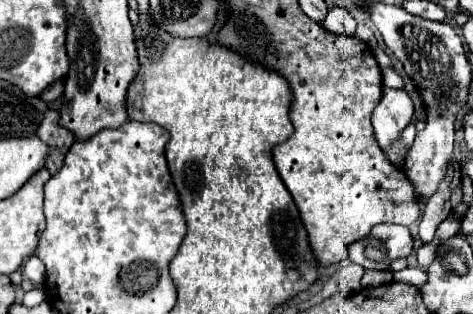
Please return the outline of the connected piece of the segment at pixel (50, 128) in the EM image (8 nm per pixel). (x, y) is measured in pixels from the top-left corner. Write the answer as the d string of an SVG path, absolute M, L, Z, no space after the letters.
M48 111L44 115L44 121L40 123L38 127L38 137L44 139L48 145L50 145L50 157L46 159L46 169L54 175L60 167L62 167L62 161L68 153L68 149L72 147L72 143L76 141L74 133L66 127L62 127L60 123L60 113L58 111Z

